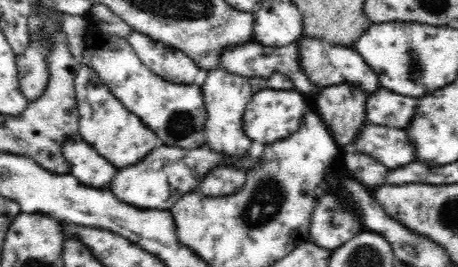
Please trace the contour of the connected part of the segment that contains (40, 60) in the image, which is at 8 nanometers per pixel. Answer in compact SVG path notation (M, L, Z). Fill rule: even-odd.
M31 44L21 55L16 56L20 88L30 102L43 95L49 79L47 70L47 48Z

